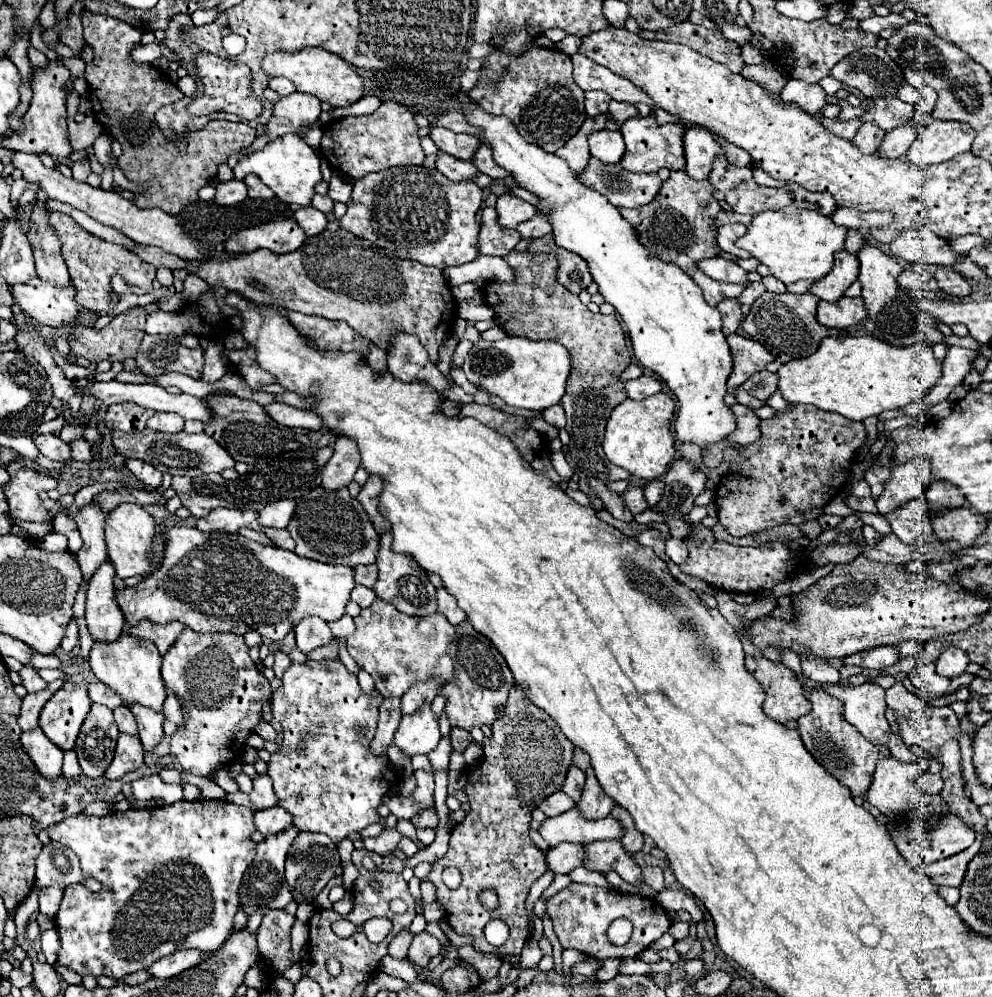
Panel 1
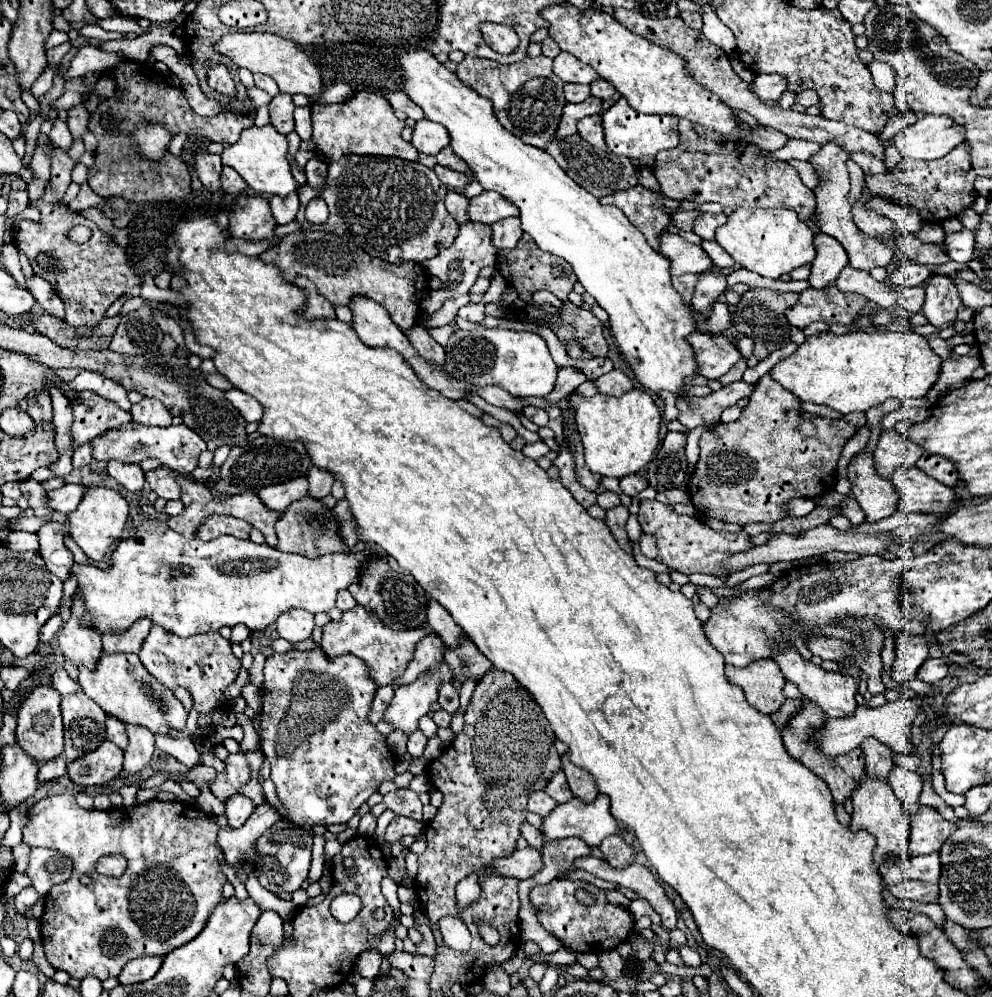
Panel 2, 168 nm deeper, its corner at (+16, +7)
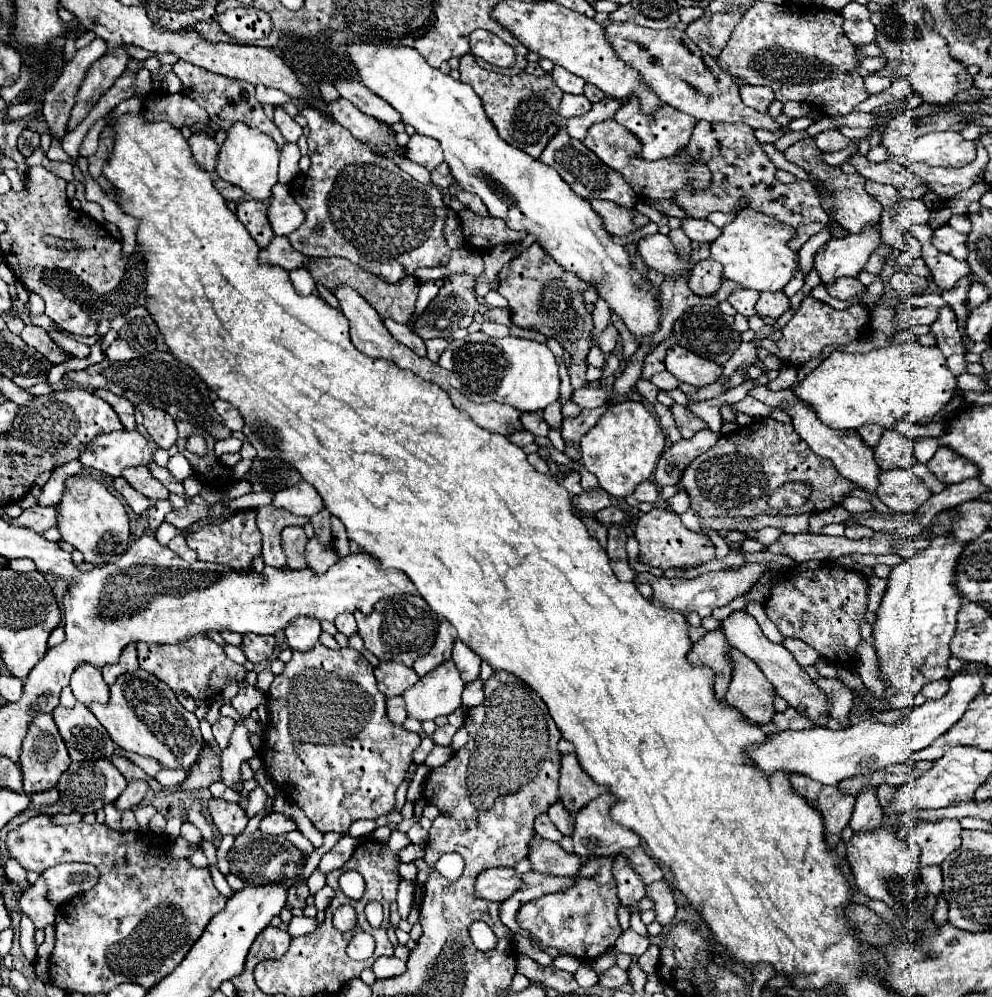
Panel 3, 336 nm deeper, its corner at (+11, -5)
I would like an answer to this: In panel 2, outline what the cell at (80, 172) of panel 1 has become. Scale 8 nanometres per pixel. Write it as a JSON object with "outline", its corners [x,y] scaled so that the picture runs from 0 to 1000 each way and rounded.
{"outline":[[[56,120],[56,124],[54,124],[52,132],[48,134],[48,138],[50,138],[50,142],[52,142],[56,148],[60,148],[60,150],[65,150],[65,152],[69,152],[71,146],[73,146],[73,142],[75,142],[75,138],[73,138],[67,122],[63,122],[63,120]]]}

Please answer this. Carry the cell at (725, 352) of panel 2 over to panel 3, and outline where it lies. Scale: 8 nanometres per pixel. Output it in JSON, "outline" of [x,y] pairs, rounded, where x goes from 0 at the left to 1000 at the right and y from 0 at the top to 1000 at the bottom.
{"outline":[[[678,345],[672,349],[670,371],[676,373],[684,383],[699,387],[713,387],[727,377],[727,369],[717,361],[701,357],[699,353]]]}

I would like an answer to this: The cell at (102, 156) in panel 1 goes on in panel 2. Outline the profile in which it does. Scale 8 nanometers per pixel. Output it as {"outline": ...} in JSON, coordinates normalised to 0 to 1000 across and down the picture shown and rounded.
{"outline":[[[79,104],[69,110],[69,128],[75,138],[83,138],[89,132],[89,122],[91,122],[91,116],[85,104]]]}

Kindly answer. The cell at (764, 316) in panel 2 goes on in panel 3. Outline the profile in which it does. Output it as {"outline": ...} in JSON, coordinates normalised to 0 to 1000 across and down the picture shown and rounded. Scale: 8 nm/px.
{"outline":[[[789,291],[787,293],[767,293],[761,305],[761,311],[765,317],[785,319],[789,313],[795,311],[795,299]]]}

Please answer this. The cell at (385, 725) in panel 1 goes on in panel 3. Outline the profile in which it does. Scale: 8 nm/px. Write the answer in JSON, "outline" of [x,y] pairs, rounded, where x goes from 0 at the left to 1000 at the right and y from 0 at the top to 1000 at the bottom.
{"outline":[[[396,698],[396,700],[390,700],[390,718],[396,726],[406,726],[408,720],[410,720],[410,714],[408,714],[408,704],[406,704],[406,698]]]}

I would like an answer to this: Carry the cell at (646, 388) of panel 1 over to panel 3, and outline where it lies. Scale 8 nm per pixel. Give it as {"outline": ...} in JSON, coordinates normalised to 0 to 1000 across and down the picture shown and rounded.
{"outline":[[[606,387],[578,391],[578,395],[576,395],[576,403],[586,409],[602,409],[602,407],[612,405],[612,401],[614,401],[614,393],[610,393]]]}

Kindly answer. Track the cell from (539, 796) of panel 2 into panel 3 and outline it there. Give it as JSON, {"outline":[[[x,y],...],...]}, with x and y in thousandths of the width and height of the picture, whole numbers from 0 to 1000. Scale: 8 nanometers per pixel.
{"outline":[[[551,816],[541,818],[541,822],[539,822],[539,835],[541,835],[545,841],[557,843],[557,845],[564,845],[564,843],[568,841],[568,837],[555,826],[555,822],[553,822]]]}

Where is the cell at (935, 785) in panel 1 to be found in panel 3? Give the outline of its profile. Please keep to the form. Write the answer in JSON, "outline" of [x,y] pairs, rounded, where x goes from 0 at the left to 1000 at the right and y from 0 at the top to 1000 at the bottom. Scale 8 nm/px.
{"outline":[[[888,786],[882,794],[884,802],[888,808],[894,808],[898,802],[900,802],[900,794],[902,794],[902,788],[896,788],[896,786]]]}

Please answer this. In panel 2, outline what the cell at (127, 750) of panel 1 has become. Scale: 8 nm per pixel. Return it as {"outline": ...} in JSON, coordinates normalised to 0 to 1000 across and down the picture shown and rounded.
{"outline":[[[105,742],[95,754],[69,766],[69,778],[79,788],[103,788],[123,774],[125,754],[111,742]]]}

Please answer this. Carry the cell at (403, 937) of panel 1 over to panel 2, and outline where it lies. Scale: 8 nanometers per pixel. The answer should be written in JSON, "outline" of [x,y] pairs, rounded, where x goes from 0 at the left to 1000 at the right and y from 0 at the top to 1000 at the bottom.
{"outline":[[[371,953],[371,955],[363,957],[363,961],[359,963],[359,971],[367,981],[377,983],[381,979],[383,965],[385,965],[385,957],[381,953]]]}

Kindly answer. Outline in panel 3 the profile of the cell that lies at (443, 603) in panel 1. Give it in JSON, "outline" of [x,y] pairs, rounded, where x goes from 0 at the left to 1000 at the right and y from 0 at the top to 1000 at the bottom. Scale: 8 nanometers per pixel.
{"outline":[[[465,642],[459,644],[459,650],[457,650],[457,662],[459,662],[459,668],[461,668],[463,674],[465,674],[465,680],[467,680],[471,686],[483,680],[485,660],[483,660],[473,648],[469,648]]]}

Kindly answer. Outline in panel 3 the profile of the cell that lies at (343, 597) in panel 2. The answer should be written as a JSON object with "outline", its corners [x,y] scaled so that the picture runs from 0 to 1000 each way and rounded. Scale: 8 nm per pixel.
{"outline":[[[344,616],[340,622],[338,622],[338,628],[344,636],[348,636],[350,640],[356,638],[356,634],[360,634],[360,626],[358,626],[358,620],[356,616]]]}

